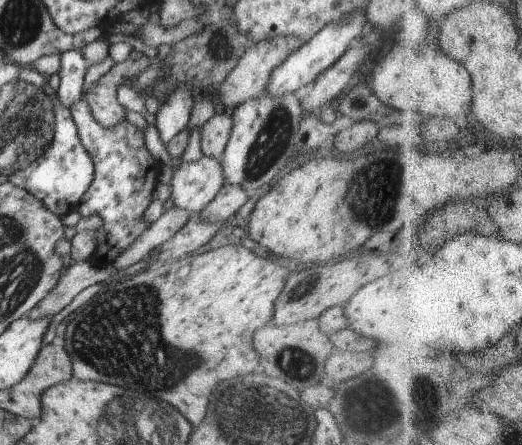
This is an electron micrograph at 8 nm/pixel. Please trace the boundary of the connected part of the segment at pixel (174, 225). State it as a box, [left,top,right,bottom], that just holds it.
[112,206,191,269]

